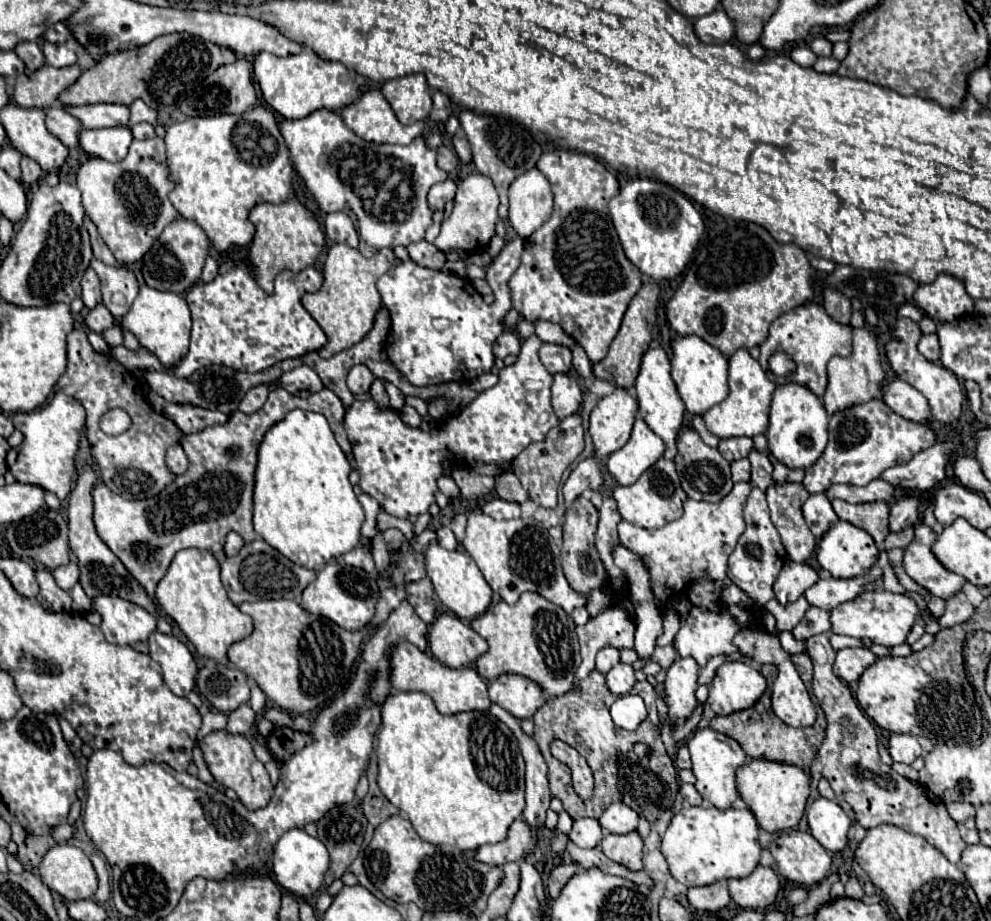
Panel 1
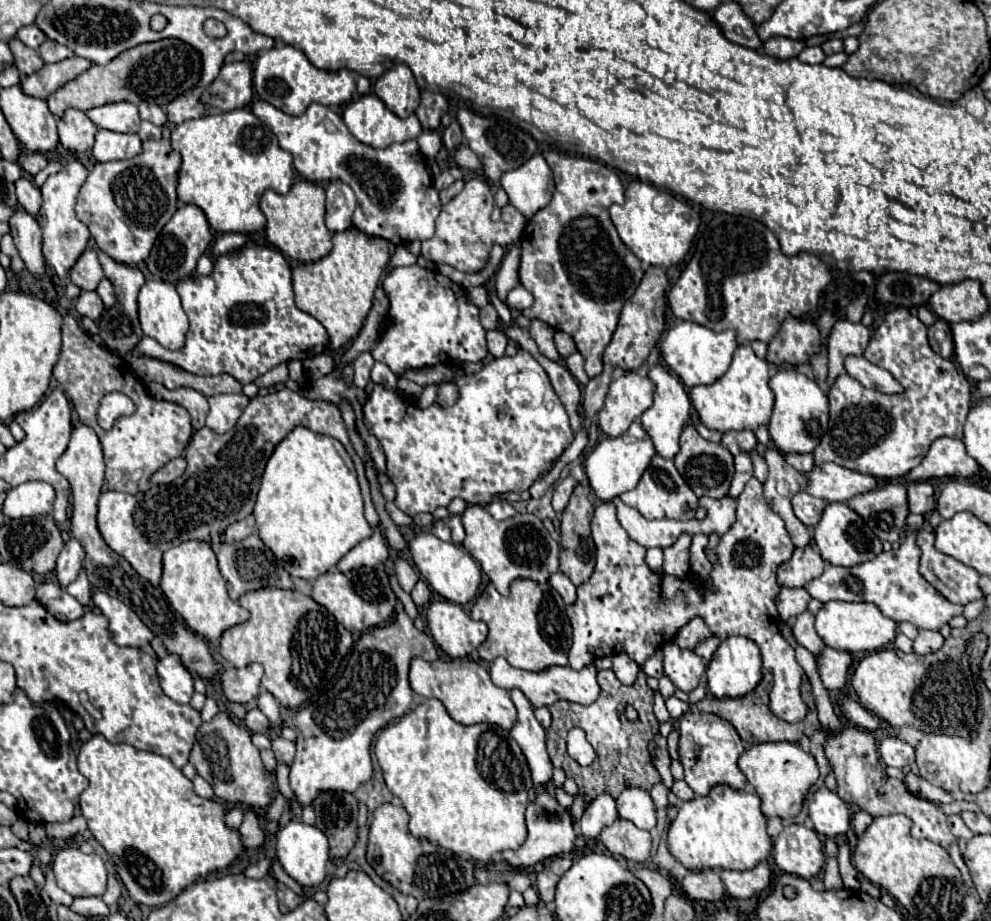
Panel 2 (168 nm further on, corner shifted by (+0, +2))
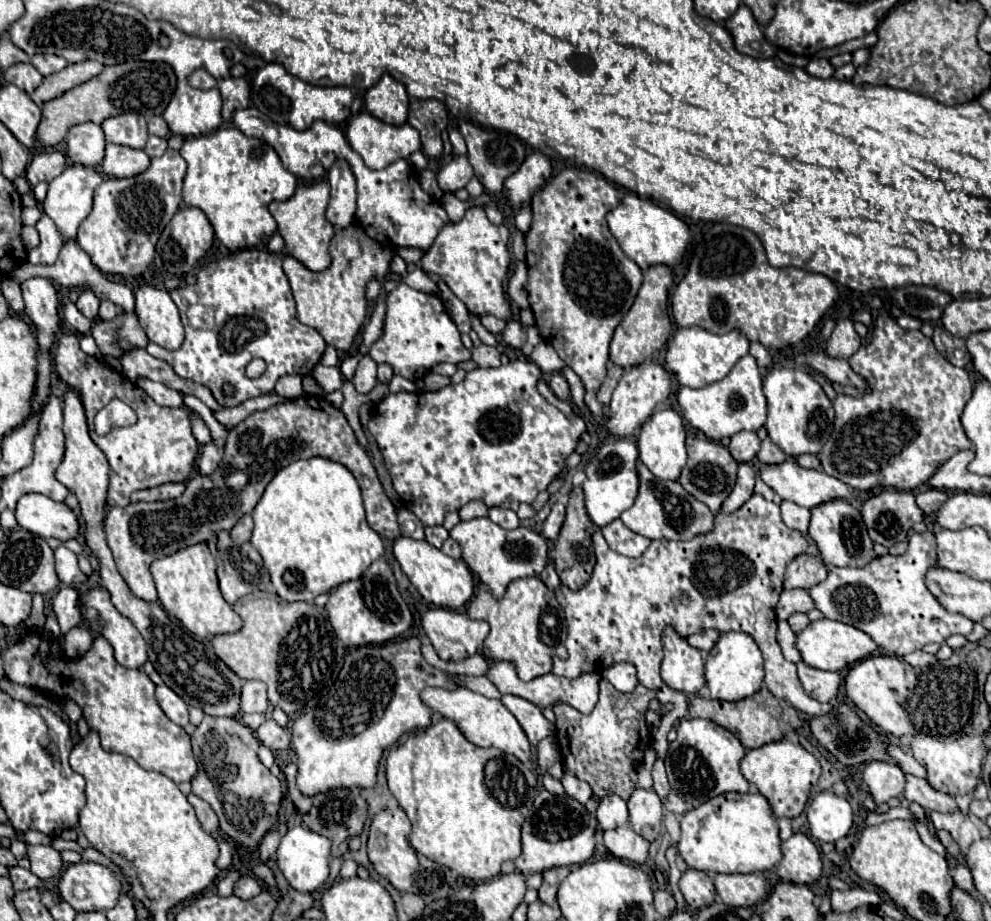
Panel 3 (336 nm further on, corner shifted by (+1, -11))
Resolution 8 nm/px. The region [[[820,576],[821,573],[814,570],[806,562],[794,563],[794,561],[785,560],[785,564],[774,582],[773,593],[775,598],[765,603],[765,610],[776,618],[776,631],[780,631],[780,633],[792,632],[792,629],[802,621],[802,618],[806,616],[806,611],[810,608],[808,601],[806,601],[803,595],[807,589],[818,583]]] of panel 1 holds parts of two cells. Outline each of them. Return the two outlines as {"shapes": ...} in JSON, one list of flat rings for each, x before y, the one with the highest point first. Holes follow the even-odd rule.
{"shapes":[[[785,560,778,578,774,582,773,593,779,605,793,603,802,597,807,589,818,583,821,573,804,563]],[[804,596,799,597,793,603,779,605,775,598,765,603,765,610,776,618,775,630,780,633,791,631,806,616,806,611,810,608]]]}

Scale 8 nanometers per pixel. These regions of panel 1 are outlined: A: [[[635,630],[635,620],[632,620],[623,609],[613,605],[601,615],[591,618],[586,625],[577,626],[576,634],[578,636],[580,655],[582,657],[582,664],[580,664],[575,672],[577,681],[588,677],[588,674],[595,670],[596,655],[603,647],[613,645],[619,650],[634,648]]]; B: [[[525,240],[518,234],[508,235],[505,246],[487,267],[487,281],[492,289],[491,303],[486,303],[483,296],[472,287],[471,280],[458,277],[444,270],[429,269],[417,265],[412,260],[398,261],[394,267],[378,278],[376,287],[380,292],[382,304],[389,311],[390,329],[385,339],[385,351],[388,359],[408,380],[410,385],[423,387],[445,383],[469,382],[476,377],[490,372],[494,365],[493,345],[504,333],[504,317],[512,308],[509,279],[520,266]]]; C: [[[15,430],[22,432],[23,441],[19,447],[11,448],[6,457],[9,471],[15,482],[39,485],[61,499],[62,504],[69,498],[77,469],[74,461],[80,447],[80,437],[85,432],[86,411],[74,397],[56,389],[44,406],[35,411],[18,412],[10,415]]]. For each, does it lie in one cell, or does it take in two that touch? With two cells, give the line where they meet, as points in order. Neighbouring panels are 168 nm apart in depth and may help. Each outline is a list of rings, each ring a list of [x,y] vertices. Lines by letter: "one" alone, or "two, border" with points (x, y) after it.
A: one
B: one
C: one

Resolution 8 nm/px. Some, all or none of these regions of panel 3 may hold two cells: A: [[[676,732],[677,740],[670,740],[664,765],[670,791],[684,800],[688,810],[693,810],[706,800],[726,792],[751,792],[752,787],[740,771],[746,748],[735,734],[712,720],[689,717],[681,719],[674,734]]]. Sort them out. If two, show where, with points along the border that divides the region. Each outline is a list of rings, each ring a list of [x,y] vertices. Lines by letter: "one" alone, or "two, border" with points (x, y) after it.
A: one

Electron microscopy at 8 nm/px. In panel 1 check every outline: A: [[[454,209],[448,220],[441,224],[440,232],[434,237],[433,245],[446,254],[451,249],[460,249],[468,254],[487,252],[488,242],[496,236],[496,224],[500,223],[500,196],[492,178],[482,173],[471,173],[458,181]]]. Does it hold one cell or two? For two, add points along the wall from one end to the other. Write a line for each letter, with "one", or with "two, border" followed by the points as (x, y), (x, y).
A: one

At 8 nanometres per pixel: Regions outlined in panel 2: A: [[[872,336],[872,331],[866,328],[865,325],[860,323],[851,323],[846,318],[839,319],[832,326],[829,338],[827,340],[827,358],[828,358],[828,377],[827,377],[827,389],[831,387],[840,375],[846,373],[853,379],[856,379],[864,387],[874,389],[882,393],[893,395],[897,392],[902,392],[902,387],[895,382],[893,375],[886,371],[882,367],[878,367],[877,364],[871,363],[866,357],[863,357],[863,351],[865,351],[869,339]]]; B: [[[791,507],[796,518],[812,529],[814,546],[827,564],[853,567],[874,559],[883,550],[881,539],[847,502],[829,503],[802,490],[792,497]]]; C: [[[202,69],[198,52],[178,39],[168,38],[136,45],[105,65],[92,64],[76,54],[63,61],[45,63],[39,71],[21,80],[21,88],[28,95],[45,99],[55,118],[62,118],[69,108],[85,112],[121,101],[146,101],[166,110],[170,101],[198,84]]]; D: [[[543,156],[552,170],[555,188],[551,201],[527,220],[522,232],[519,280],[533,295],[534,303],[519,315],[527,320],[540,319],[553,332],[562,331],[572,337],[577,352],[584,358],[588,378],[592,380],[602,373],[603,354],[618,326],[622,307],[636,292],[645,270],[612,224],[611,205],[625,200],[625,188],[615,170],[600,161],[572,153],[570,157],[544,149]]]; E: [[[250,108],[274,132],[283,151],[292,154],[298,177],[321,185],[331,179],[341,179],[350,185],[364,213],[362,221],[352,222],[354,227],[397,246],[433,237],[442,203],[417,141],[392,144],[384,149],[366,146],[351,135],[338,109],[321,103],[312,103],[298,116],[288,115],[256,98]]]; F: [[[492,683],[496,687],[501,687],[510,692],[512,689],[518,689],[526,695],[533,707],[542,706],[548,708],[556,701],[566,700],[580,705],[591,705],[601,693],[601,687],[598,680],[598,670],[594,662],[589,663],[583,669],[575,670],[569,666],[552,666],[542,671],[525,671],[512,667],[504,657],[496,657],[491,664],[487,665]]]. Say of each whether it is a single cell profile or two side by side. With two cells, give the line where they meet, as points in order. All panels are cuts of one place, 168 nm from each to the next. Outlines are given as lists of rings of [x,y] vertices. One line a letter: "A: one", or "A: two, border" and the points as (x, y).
A: two, border (862, 355), (848, 354), (843, 359), (843, 368), (846, 372)
B: two, border (827, 502), (822, 508), (818, 521), (811, 528)
C: two, border (93, 64), (62, 84), (46, 99)
D: one
E: one
F: one

